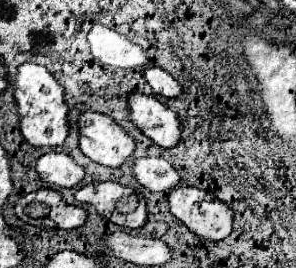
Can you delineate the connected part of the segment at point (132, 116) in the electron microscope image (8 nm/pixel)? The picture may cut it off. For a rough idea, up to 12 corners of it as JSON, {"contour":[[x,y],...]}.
{"contour":[[131,92],[129,120],[163,148],[181,140],[181,124],[155,96]]}

